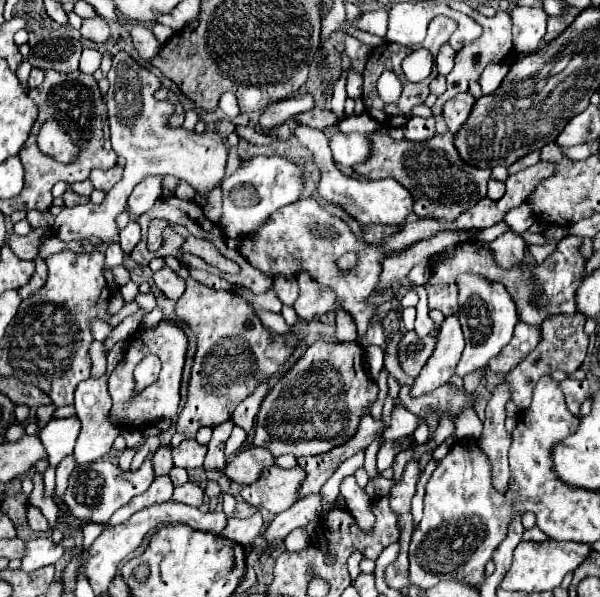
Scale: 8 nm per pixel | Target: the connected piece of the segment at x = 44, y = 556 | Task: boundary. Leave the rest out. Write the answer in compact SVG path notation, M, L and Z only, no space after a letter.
M38 537L34 541L26 543L26 555L22 559L22 569L24 571L36 571L40 567L56 563L70 547L66 543L72 543L74 549L74 539L64 537L60 543L54 543L50 537Z

